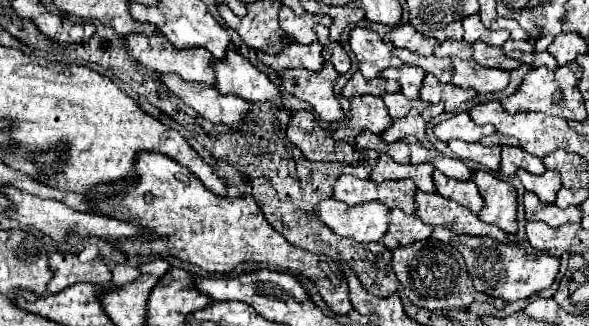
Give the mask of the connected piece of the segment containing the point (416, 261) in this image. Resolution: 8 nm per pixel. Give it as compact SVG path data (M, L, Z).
M433 238L415 242L411 246L399 246L397 250L393 250L393 270L397 274L397 280L403 286L405 296L413 304L427 308L427 310L443 310L443 308L467 310L473 300L489 302L499 310L505 306L503 300L495 300L491 296L475 290L459 250L455 250L451 244L437 242Z

